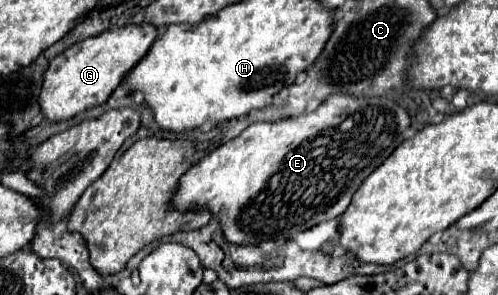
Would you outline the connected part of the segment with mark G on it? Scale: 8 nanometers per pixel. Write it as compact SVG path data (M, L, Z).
M154 25L114 27L96 37L78 41L64 53L54 57L50 61L42 93L38 97L44 119L62 121L90 107L102 105L112 95L112 91L124 81L124 77L132 71L132 67L140 61L140 57L148 53L156 37L158 29L154 29Z

